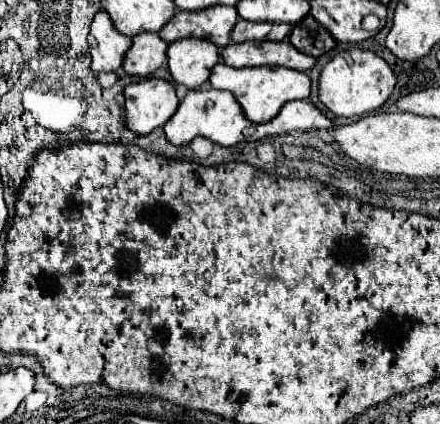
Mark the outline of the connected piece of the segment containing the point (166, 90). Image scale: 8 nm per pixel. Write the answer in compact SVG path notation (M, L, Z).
M146 78L142 82L130 84L126 86L124 96L126 96L126 104L124 104L126 126L136 134L150 134L154 128L164 126L178 108L178 96L176 96L174 84L160 78Z

